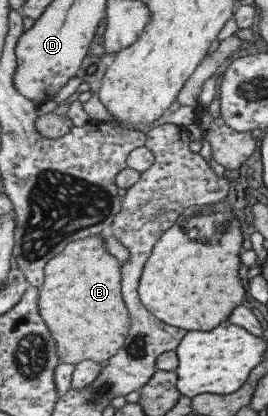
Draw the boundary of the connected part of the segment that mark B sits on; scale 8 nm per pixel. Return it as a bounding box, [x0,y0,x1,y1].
[39,234,130,363]

